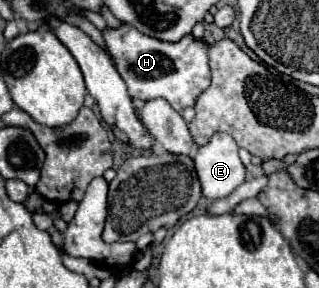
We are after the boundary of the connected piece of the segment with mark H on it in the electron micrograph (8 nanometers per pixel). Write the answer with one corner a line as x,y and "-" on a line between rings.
122,23
118,29
104,27
102,35
106,41
108,55
112,57
120,77
128,85
130,97
142,101
162,97
178,113
182,113
184,107
192,107
198,95
210,87
210,65
208,65
210,45
206,41
196,41
194,35
186,35
176,43
168,43
144,35
128,23

